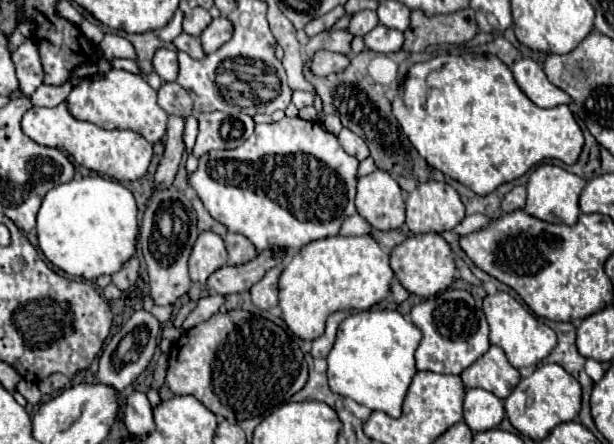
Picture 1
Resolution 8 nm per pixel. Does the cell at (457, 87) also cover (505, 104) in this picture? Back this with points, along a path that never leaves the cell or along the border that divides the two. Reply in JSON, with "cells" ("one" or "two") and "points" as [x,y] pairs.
{"cells":"one","points":[[480,97],[498,109]]}

